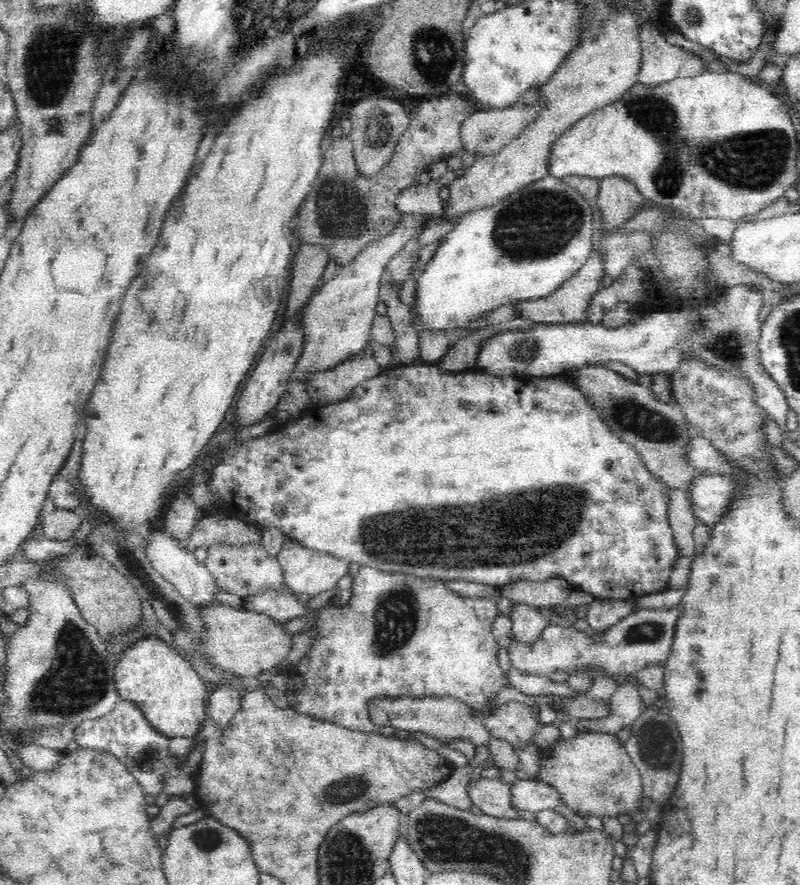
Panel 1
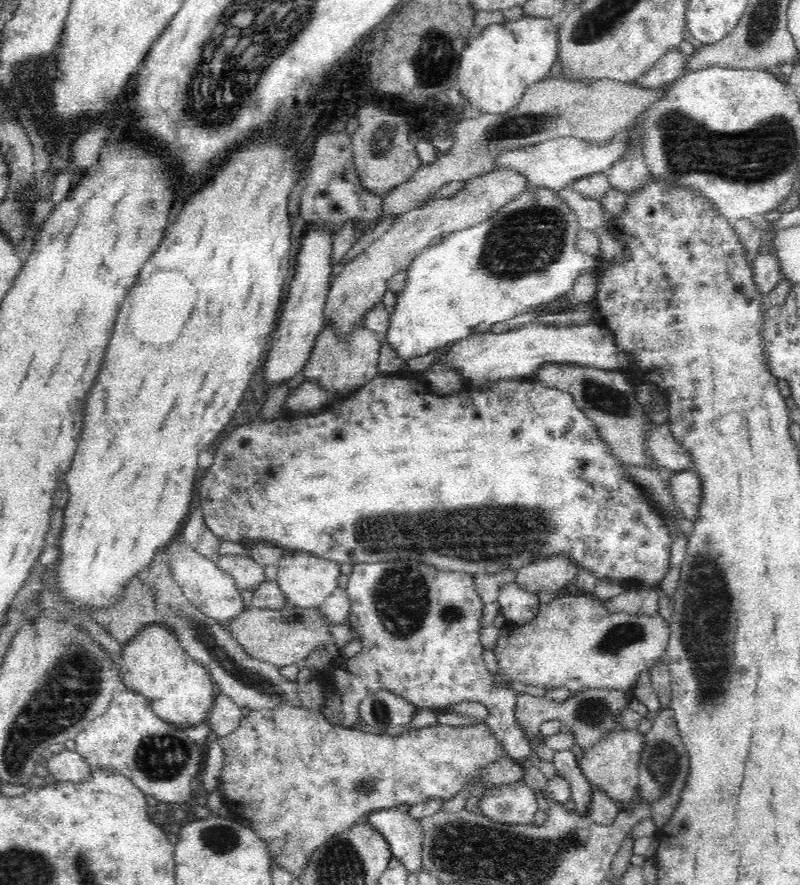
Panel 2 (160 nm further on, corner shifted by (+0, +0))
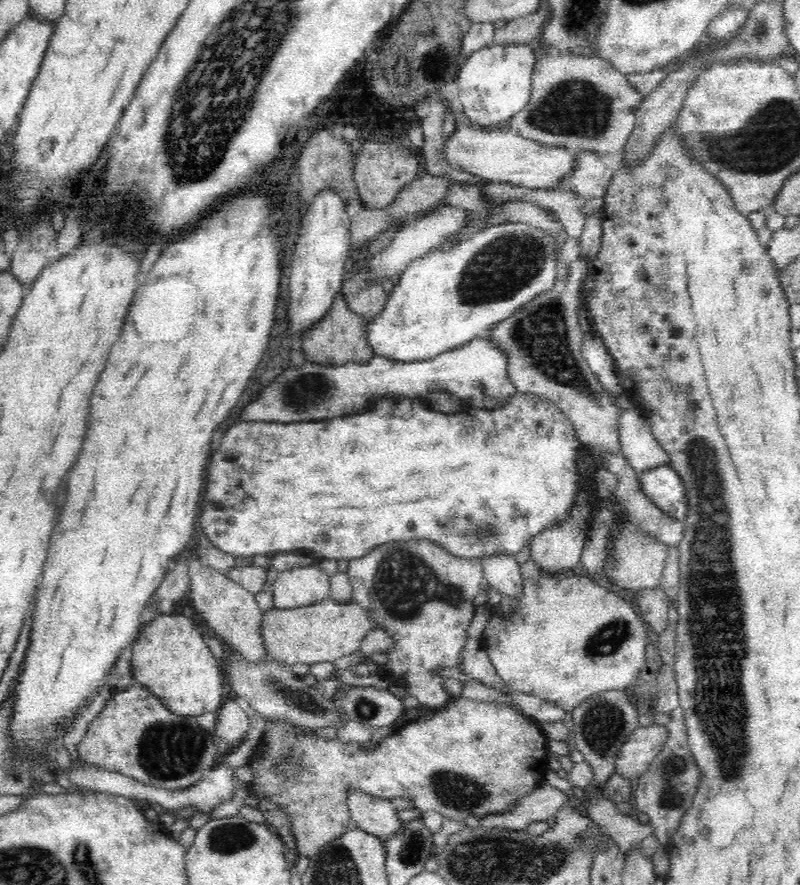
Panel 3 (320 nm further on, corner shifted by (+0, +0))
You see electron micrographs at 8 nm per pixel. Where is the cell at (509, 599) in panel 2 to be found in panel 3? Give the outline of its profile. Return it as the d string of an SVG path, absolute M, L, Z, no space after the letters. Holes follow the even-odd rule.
M486 556L482 563L487 587L508 599L520 601L524 597L525 584L514 556Z

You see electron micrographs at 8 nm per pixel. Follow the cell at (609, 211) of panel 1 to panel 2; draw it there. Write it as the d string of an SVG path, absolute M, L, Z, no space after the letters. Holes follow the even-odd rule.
M637 142L634 143L629 156L624 161L616 163L607 173L610 188L628 197L636 197L636 192L640 192L642 186L648 184L649 178L640 155L640 145Z

